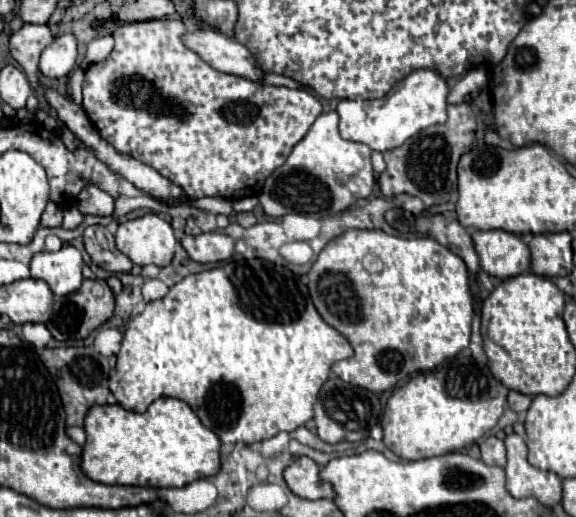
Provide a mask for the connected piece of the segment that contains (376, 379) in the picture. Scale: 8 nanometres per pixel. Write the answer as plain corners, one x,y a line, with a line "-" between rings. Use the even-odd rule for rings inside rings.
347,230
343,236
331,240
319,254
317,262
311,266
309,270
309,294
311,294
311,300
315,304
315,308
319,310
319,314
323,316
323,320
333,326
337,332
341,332
349,344
353,346
355,350
355,356
353,358
347,358
347,360
341,360
341,362
335,362
333,364
333,372
343,378
345,382
353,382
355,386
361,386
365,390
371,390
371,392
385,392
385,390
391,390
399,380
405,380
405,376
413,374
413,372
423,372
423,370
433,370
435,366
439,366
445,358
451,358
455,356
457,352
465,350
469,346
469,336
471,336
471,322
473,322
473,298
471,298
471,292
469,292
469,274
467,274
467,268
465,268
465,262
453,254
449,248
441,246
435,238
429,238
429,236
416,236
411,238
404,238
401,236
395,236
387,234
381,230
-
365,258
375,258
381,262
381,270
379,272
369,272
365,266
363,266
363,260

